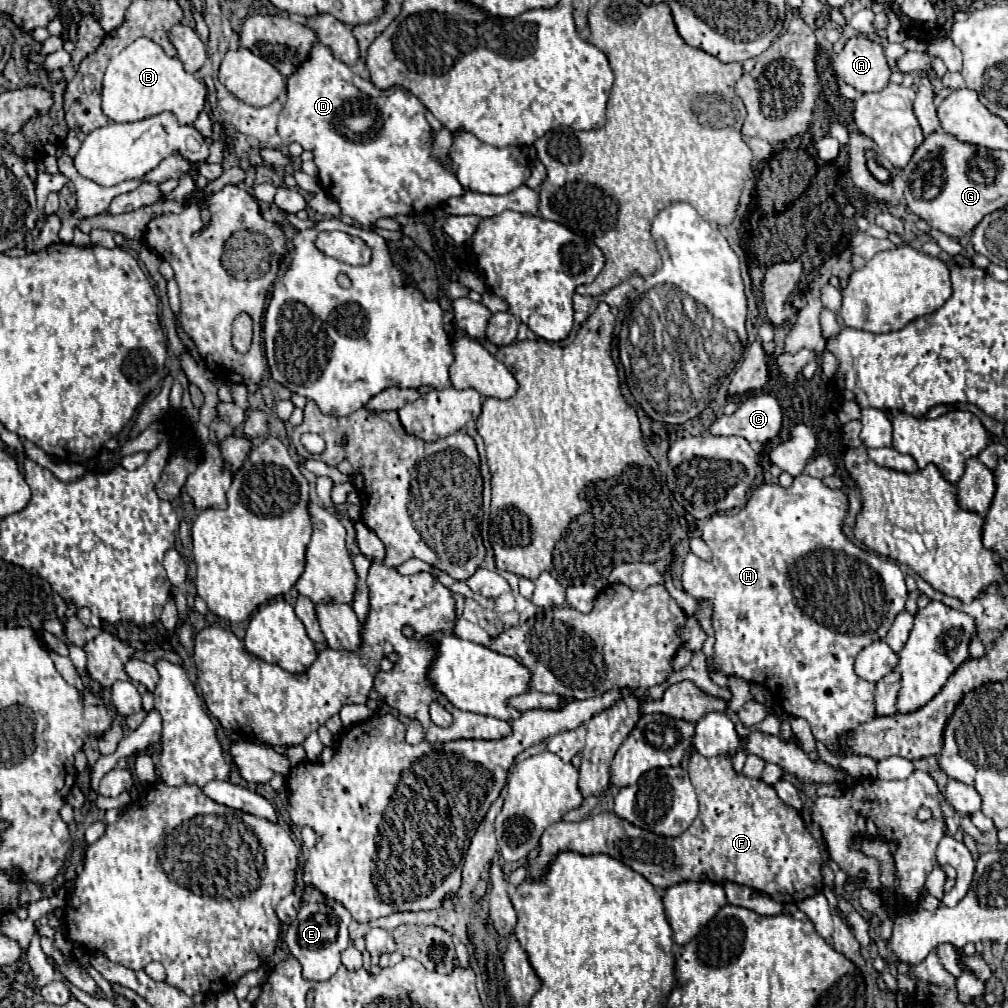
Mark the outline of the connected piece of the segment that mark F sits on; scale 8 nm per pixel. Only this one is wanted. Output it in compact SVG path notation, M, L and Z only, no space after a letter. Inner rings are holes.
M692 752L688 760L688 774L698 795L700 812L680 838L664 840L652 832L632 826L612 812L588 816L578 824L556 822L540 836L540 852L536 860L528 864L528 880L544 880L552 860L560 852L570 850L582 856L608 854L642 874L658 890L666 890L668 886L684 880L712 880L714 884L728 880L768 894L780 904L796 904L824 888L818 842L806 830L802 816L794 808L788 808L776 796L772 786L762 780L736 774L732 760L726 756L704 758L698 752Z

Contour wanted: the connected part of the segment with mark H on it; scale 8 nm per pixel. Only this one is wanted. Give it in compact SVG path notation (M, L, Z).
M804 474L796 476L790 488L782 488L778 484L762 484L752 492L752 496L748 498L748 504L740 512L714 514L712 518L706 520L702 528L702 540L708 544L712 552L712 560L704 562L698 556L688 554L684 560L684 572L682 572L684 592L688 592L696 600L706 600L708 604L712 604L712 628L714 628L716 644L714 644L714 658L708 660L708 666L718 666L726 676L738 676L738 678L744 678L748 682L768 688L774 700L782 706L782 710L788 712L790 716L800 716L808 720L814 738L824 742L830 750L834 750L834 742L838 734L846 734L854 730L858 724L868 722L876 716L874 714L874 684L856 676L854 658L864 646L872 644L874 640L882 640L886 636L896 614L904 610L904 602L908 598L904 574L896 562L876 552L858 548L842 534L842 520L846 516L846 510L848 510L846 494L842 490L830 490L828 486L822 484L822 480L812 478L812 476L804 476Z

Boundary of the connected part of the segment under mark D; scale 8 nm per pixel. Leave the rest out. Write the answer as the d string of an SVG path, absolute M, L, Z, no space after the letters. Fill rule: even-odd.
M320 42L312 46L308 60L298 64L296 72L286 78L286 86L288 100L278 118L278 134L282 144L290 146L292 142L298 142L304 150L314 154L320 184L326 194L330 194L340 204L342 214L352 216L360 224L372 226L382 216L418 214L440 208L450 196L464 194L464 188L452 174L450 166L442 166L430 156L430 126L424 118L424 106L412 92L404 88L378 90L370 80L354 74L350 66L336 60L332 52ZM362 114L368 126L362 132L356 132L358 128L352 128L352 122L356 122L356 118Z

